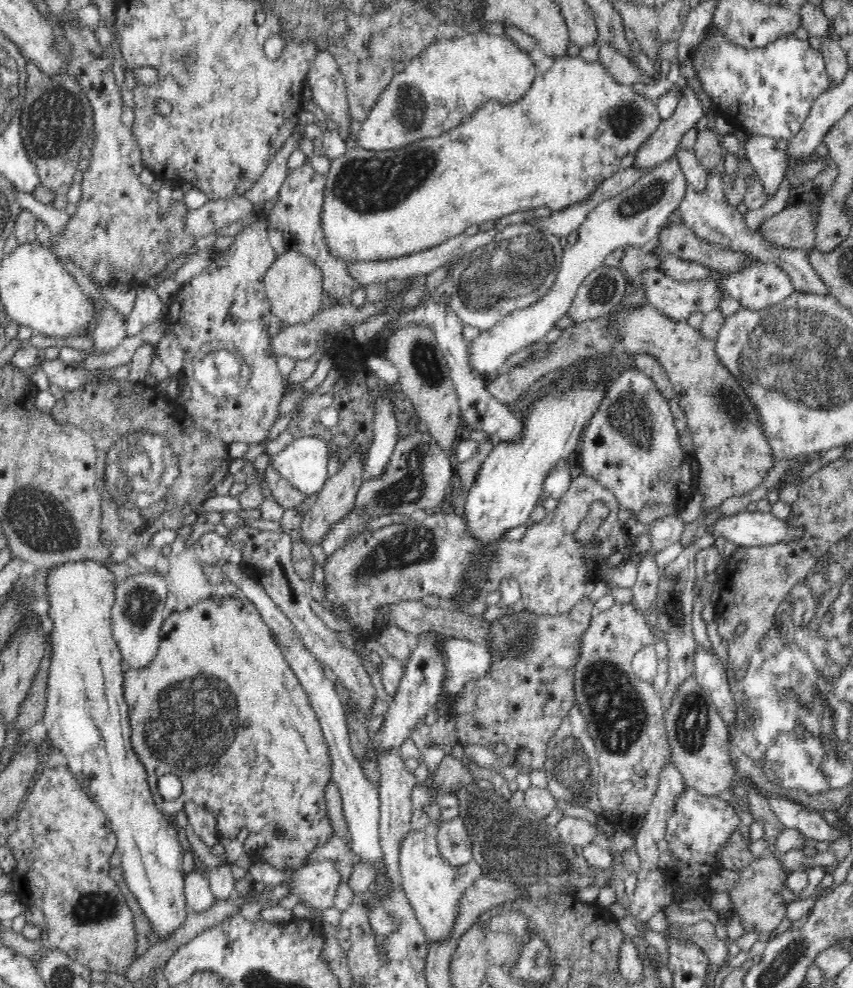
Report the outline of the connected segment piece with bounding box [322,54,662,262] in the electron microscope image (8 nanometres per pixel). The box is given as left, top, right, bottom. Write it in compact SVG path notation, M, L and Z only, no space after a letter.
M566 54L554 61L552 67L545 72L538 70L532 86L520 100L510 104L496 100L483 103L474 110L472 115L444 135L435 138L427 137L396 150L374 152L364 150L359 146L350 148L340 158L334 158L330 163L328 173L325 174L326 186L324 204L322 204L322 231L326 237L326 245L328 245L330 253L340 259L348 259L350 262L381 261L438 246L449 238L464 233L469 226L474 226L474 224L480 226L487 220L496 221L514 212L524 212L530 208L540 208L540 206L547 206L549 210L560 212L560 210L568 208L570 204L588 200L588 196L596 190L596 186L602 180L614 176L621 170L620 163L624 156L636 154L638 148L642 147L646 140L654 135L654 132L657 132L656 128L660 126L661 121L656 101L653 102L650 98L633 92L630 85L620 84L606 71L606 67L599 60L586 62L580 55L568 56Z

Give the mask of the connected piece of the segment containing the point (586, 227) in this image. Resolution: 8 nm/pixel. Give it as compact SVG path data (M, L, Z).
M672 156L636 180L624 192L605 200L590 211L577 228L576 242L563 250L558 276L546 296L526 308L512 311L493 327L482 331L472 343L468 343L469 364L478 376L491 378L491 373L498 370L508 360L508 356L546 336L555 322L567 314L567 308L572 304L580 283L603 264L610 252L620 246L645 248L650 244L658 236L659 228L667 221L668 215L680 206L687 185L677 158Z

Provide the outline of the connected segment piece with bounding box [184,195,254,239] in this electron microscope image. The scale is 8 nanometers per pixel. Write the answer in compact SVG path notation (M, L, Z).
M244 195L228 199L208 198L199 208L188 208L184 227L186 227L186 233L192 233L194 238L199 239L213 231L216 233L216 230L224 225L246 218L253 210L254 204Z

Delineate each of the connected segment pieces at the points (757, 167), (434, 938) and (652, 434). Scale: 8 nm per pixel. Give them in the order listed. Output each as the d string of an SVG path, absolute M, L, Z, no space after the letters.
M751 136L745 143L747 158L770 199L788 172L789 140L775 141L768 136Z
M430 829L411 830L403 841L400 853L402 887L422 925L427 944L444 942L452 934L452 926L458 916L458 906L464 892L482 877L481 867L474 860L460 867L450 865L442 857L437 839Z
M637 369L623 371L613 380L598 412L583 431L578 453L584 467L583 475L594 478L602 487L611 490L619 508L629 510L633 515L637 515L648 502L674 504L680 508L696 489L697 480L692 471L695 457L682 448L670 405L656 389L656 383Z

